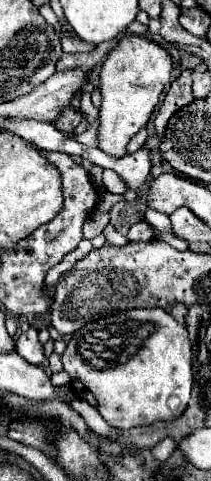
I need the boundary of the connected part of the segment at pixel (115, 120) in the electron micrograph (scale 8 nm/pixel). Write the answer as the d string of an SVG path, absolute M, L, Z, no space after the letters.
M125 33L107 53L101 69L101 109L99 109L99 149L111 157L123 157L129 139L147 125L165 85L171 79L171 55L159 45L137 33Z

